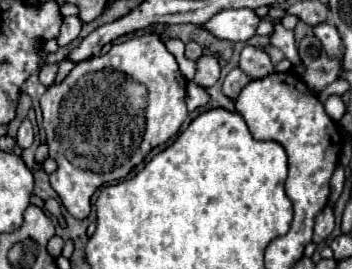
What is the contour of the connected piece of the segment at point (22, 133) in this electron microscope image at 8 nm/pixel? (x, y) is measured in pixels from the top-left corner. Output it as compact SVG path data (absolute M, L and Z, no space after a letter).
M26 118L26 120L22 120L22 124L20 124L20 128L18 128L16 142L18 142L18 146L20 146L20 148L30 148L32 140L34 140L34 130L32 130L30 120Z

